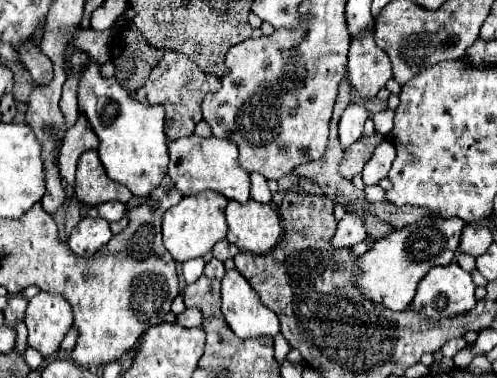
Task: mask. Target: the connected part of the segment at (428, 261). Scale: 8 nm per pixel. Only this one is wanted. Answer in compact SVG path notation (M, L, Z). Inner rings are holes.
M423 217L417 223L395 229L387 237L377 239L373 247L357 261L357 265L361 267L361 275L357 277L361 293L373 297L373 301L387 305L393 311L407 309L415 297L417 283L427 275L427 271L431 267L449 265L453 261L463 225L465 223L459 221L459 217Z

